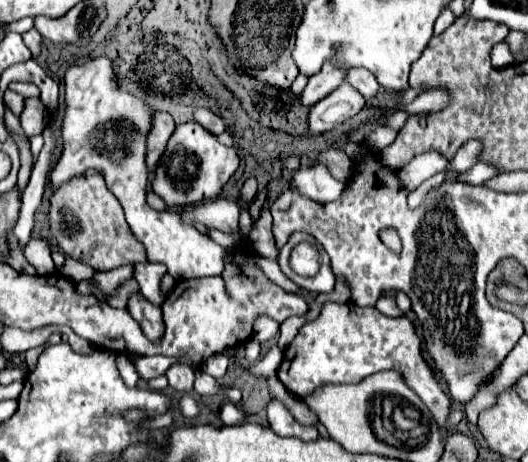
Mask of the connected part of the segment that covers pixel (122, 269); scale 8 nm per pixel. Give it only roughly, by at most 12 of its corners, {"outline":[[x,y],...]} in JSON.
{"outline":[[131,266],[99,272],[93,280],[105,294],[113,294],[125,278]]}

